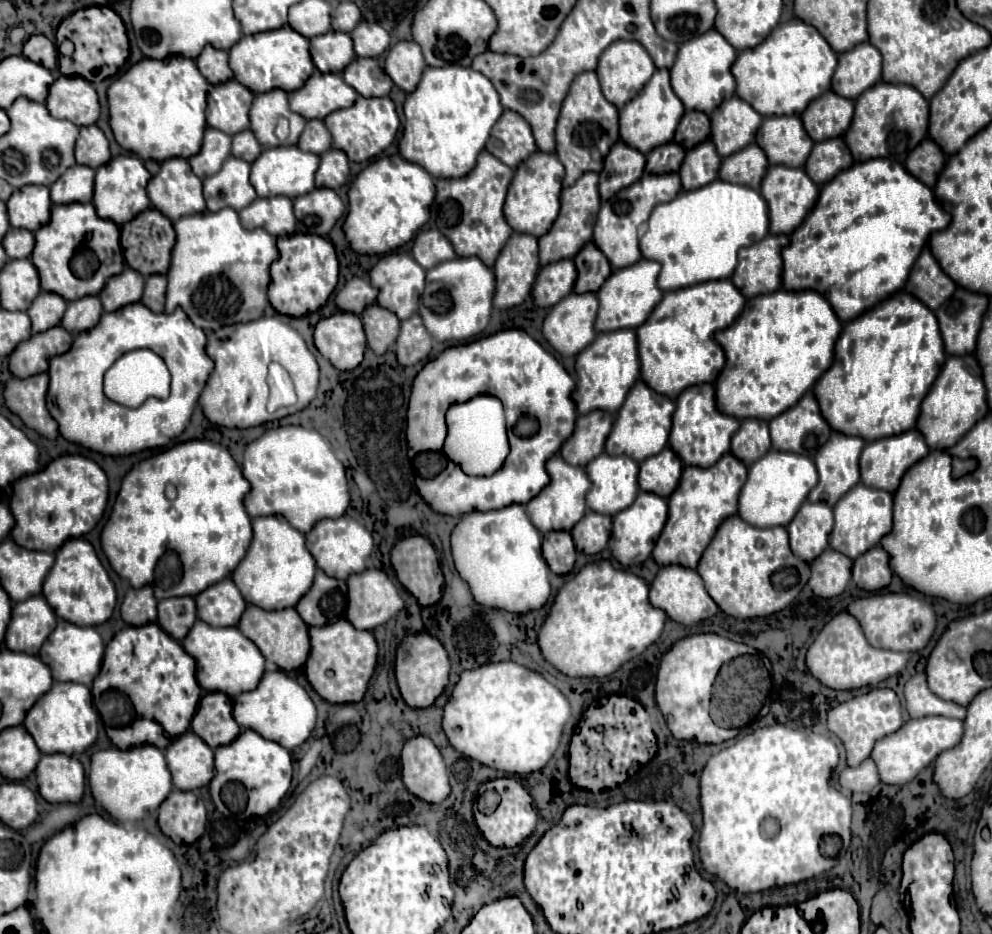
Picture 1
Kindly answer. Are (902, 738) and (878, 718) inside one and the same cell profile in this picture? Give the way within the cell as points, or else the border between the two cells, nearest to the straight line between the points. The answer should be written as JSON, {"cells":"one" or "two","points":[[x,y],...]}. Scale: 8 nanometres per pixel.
{"cells":"two","points":[[870,758],[875,743],[879,739],[893,734],[903,725]]}

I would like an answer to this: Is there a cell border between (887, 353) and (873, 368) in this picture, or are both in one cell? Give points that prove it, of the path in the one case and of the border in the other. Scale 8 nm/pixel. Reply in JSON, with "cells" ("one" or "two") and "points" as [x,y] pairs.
{"cells":"one","points":[[880,362]]}

